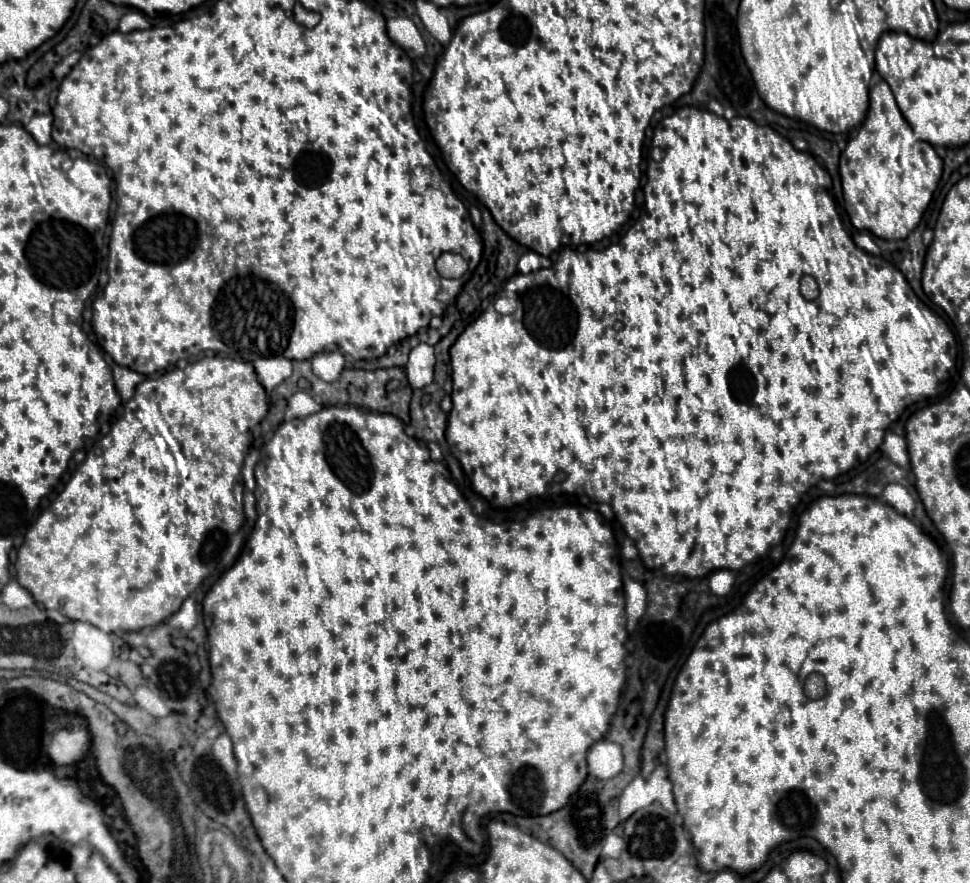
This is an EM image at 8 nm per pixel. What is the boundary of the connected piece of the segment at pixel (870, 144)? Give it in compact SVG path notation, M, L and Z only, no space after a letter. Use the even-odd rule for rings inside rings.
M887 82L871 88L871 106L867 120L841 154L841 182L845 210L857 230L869 230L883 240L905 240L927 210L943 162L935 148L913 136L911 126L899 112Z

